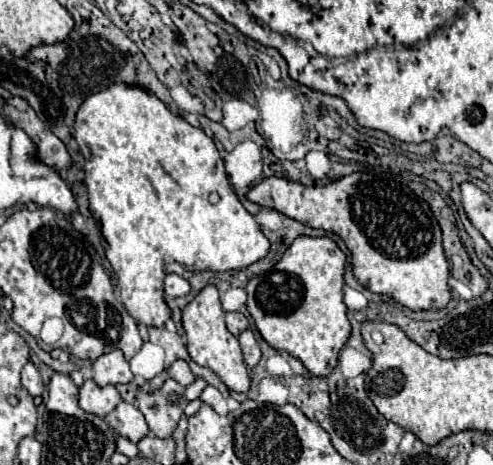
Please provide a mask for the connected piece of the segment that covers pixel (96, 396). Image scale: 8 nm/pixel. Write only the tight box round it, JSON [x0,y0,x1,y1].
[79,379,121,417]

